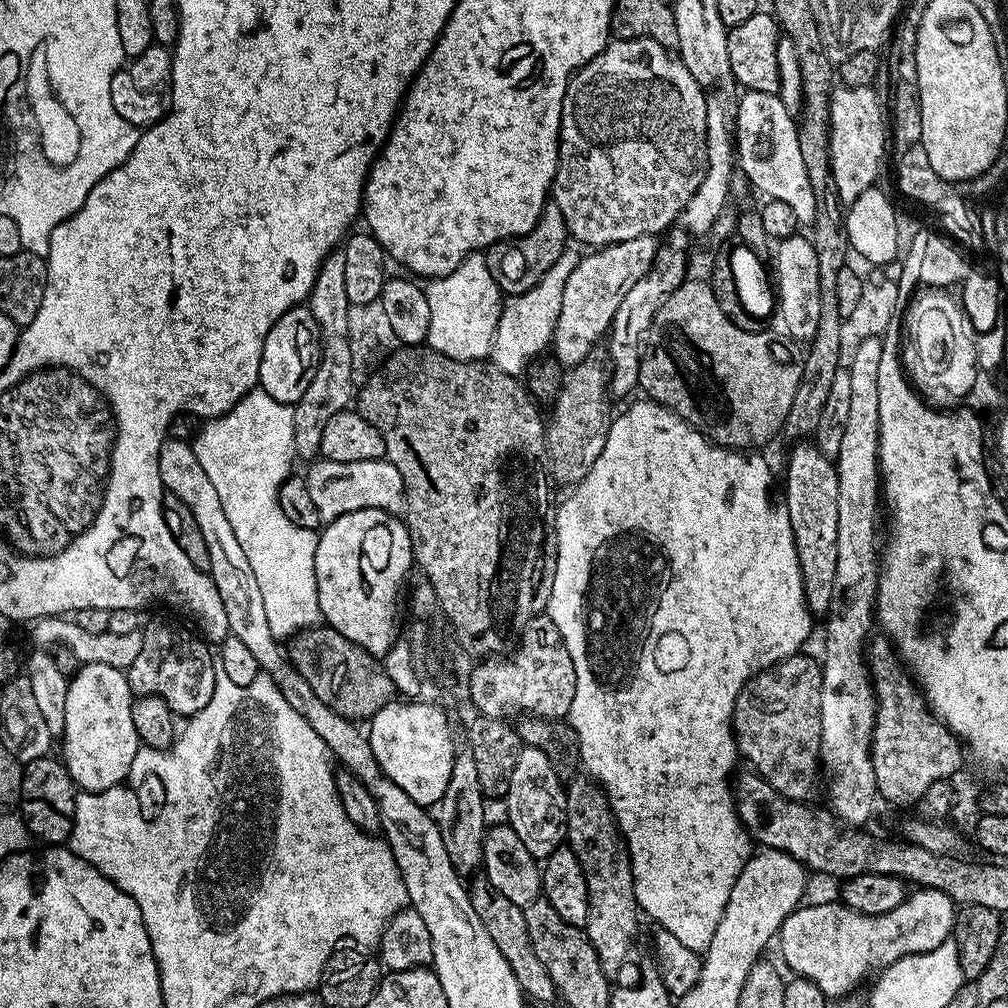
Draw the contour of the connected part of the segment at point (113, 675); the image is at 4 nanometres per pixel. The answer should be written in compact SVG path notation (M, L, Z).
M80 664L77 669L76 673L71 673L66 690L66 722L62 737L64 765L77 789L85 792L101 792L119 788L125 783L134 754L137 754L141 746L138 730L134 730L133 692L127 684L125 673L114 666Z

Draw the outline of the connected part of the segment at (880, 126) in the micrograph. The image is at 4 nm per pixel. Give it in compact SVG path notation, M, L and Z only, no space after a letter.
M837 87L830 98L830 118L828 119L828 149L830 166L836 187L836 197L841 205L847 206L866 189L873 187L880 176L884 164L884 147L890 144L886 131L886 112L880 109L876 88Z

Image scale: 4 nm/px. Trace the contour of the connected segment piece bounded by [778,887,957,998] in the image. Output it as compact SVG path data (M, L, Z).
M917 887L904 900L902 906L890 910L890 914L863 916L858 910L847 908L843 902L836 904L808 904L790 913L782 922L778 933L780 952L788 968L797 977L814 982L818 990L829 998L844 998L852 992L872 971L888 968L903 956L913 956L934 950L950 939L956 921L957 905L942 890Z

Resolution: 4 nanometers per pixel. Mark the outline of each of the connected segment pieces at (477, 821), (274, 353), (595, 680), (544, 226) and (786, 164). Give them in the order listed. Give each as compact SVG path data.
M464 746L456 753L450 782L446 792L438 803L438 823L442 834L442 843L446 846L446 855L454 866L454 870L467 874L481 867L484 862L484 803L486 797L482 786L478 786L478 770L474 767L474 758L468 747Z
M306 306L291 308L266 334L266 342L262 346L262 362L260 363L259 387L283 404L295 406L298 398L306 394L306 386L310 386L310 378L314 378L316 362L320 359L320 329L317 328L312 311Z
M640 398L637 404L630 405L621 416L613 419L608 428L606 446L602 446L602 454L598 454L598 462L590 466L586 478L569 491L572 493L561 502L556 512L556 573L550 576L552 589L546 615L552 619L554 626L558 626L558 634L562 634L566 650L570 650L570 658L574 661L574 702L566 720L574 733L578 756L580 752L580 760L584 763L583 771L608 795L616 825L628 843L639 911L643 915L645 912L650 919L656 920L652 922L670 930L678 942L698 953L703 953L710 946L710 938L714 938L714 930L718 930L722 910L726 910L730 890L734 890L734 882L750 855L750 837L736 814L733 785L730 783L730 777L737 771L738 761L732 731L735 700L748 680L803 649L800 647L807 642L814 620L804 597L804 579L787 511L775 512L772 509L772 468L756 455L760 454L719 447L678 418L676 412L647 398Z
M549 202L544 205L542 214L530 234L515 236L513 240L500 240L487 249L488 269L490 274L494 274L494 282L498 282L501 293L509 297L521 295L535 286L554 262L558 262L569 244L568 227L562 218L562 210L558 210L556 204Z
M749 91L743 95L740 105L734 108L734 149L739 171L751 187L753 184L761 192L761 197L786 202L794 210L797 225L811 226L816 199L810 178L806 178L802 150L798 150L798 124L793 113L786 110L779 95Z

